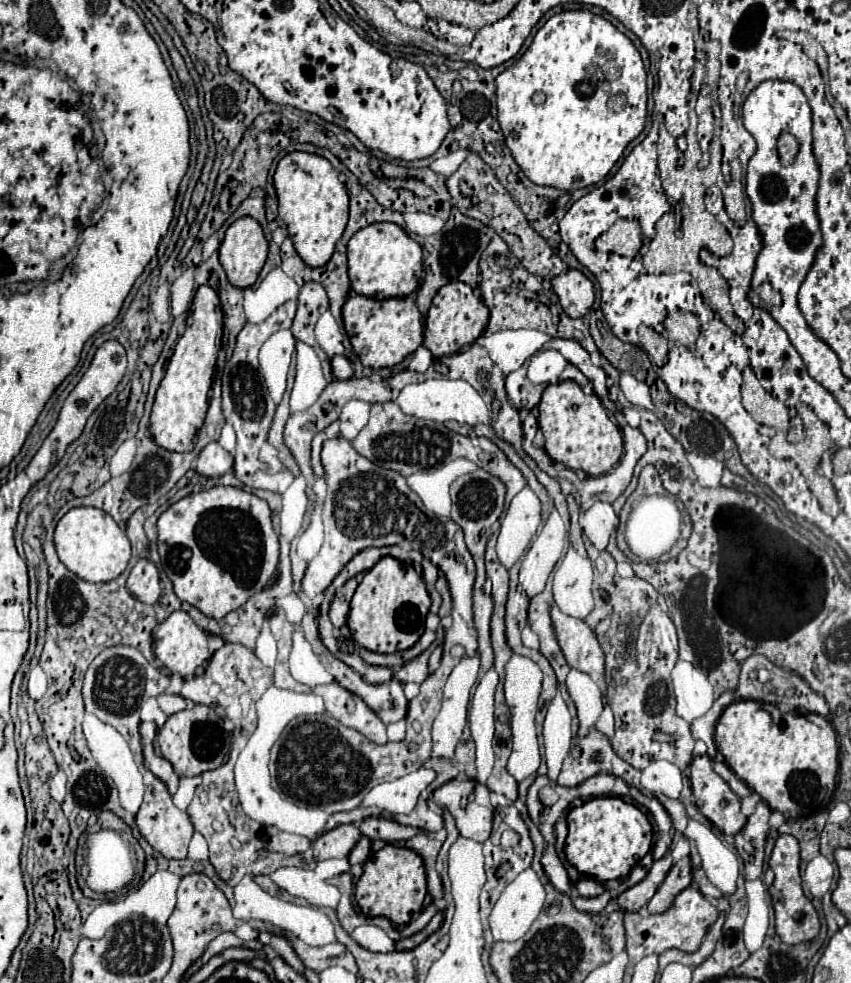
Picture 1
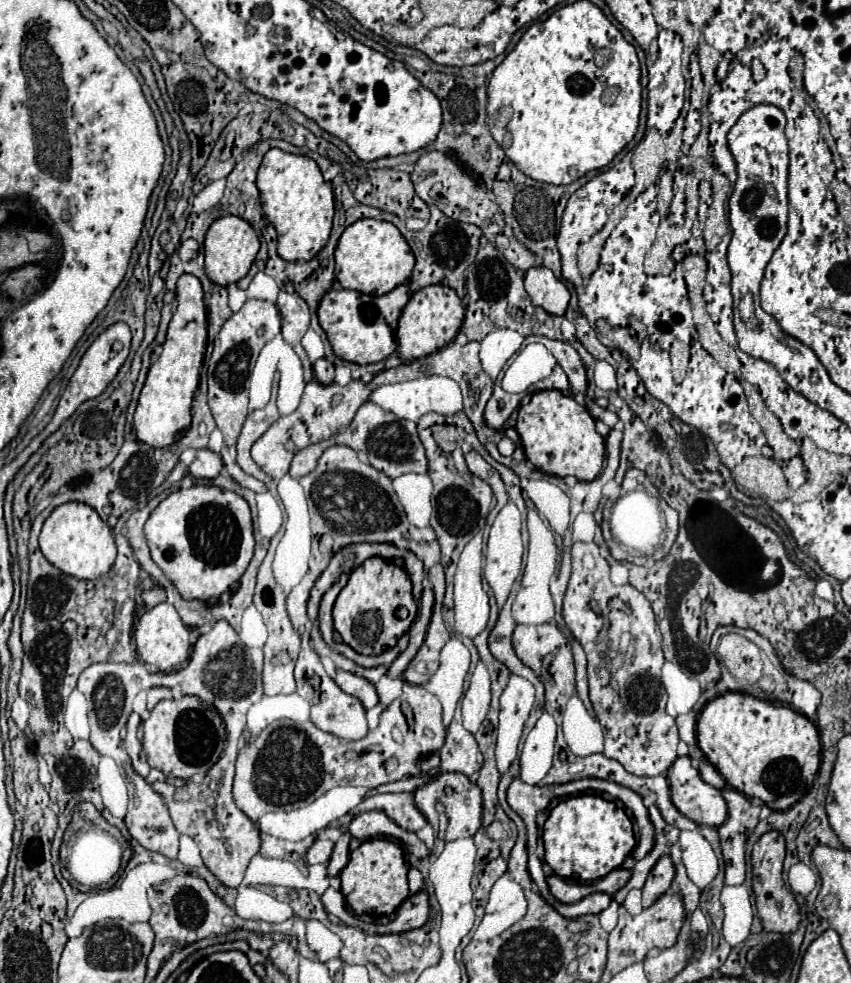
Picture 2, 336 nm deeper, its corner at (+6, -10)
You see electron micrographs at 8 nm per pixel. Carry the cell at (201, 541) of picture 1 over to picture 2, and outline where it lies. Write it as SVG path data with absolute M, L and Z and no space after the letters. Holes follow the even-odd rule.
M192 485L190 489L170 493L148 517L144 533L154 563L174 583L174 587L184 599L218 599L222 593L230 591L240 581L254 553L252 517L248 503L234 491L226 491L214 485Z

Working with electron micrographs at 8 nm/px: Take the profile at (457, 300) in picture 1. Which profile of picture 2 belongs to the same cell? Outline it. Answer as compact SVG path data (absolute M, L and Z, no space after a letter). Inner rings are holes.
M432 285L424 287L424 291L412 293L410 301L406 303L396 329L396 343L398 343L398 355L402 361L414 361L420 357L426 357L440 347L448 345L456 333L460 331L464 321L464 305L456 291L444 285Z

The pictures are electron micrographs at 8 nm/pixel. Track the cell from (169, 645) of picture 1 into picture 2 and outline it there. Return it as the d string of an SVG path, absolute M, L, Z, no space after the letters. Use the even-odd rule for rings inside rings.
M160 603L152 609L148 609L138 623L134 625L134 643L136 643L136 653L140 661L156 665L158 671L170 673L174 671L182 661L190 657L190 641L188 641L188 627L182 623L180 615L170 603Z

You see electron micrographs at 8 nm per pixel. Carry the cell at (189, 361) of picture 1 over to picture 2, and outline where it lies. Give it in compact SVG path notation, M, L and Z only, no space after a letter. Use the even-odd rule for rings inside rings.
M182 275L176 287L178 307L168 325L164 351L156 363L148 369L146 383L140 391L138 407L134 413L136 437L152 447L168 447L190 427L192 397L198 387L198 375L206 351L206 305L202 297L202 285L194 275Z

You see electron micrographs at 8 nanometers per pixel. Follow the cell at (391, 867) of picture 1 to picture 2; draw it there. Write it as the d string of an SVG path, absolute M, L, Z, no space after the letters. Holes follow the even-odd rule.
M386 837L368 839L350 853L348 865L340 871L340 891L356 915L392 915L398 905L410 895L406 879L408 869L408 857L396 841Z

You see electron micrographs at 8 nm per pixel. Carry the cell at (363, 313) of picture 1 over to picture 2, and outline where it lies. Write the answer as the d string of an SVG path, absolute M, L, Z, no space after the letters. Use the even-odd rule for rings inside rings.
M400 285L380 297L348 289L330 289L318 305L318 321L324 333L328 335L334 353L340 359L358 365L368 365L382 361L396 351L394 327L398 325L400 313L408 303L408 299L410 299L410 289L406 285Z

